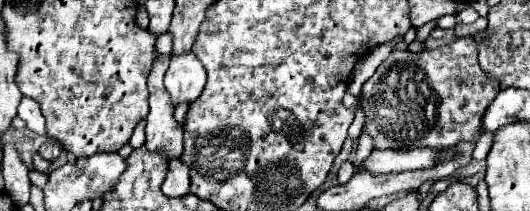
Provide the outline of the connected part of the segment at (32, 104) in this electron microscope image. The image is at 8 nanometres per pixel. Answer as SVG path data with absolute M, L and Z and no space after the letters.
M23 98L19 104L19 118L27 124L27 128L31 128L35 134L39 136L47 136L45 132L45 118L41 114L41 108L37 104L37 100L33 98Z

